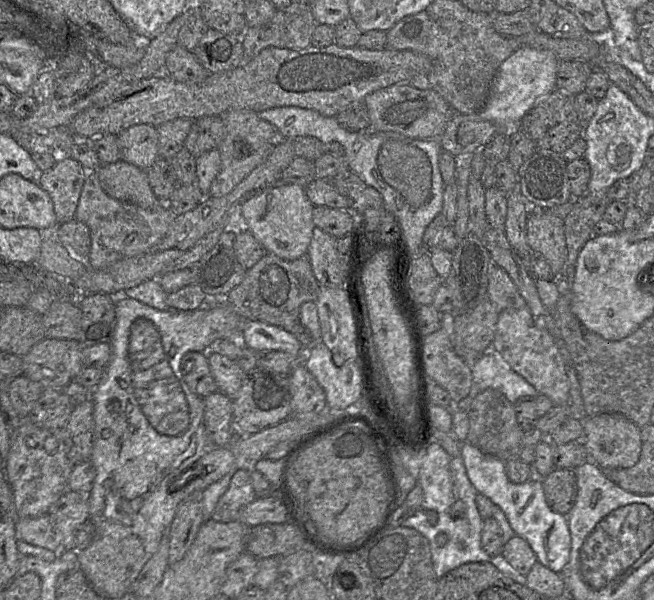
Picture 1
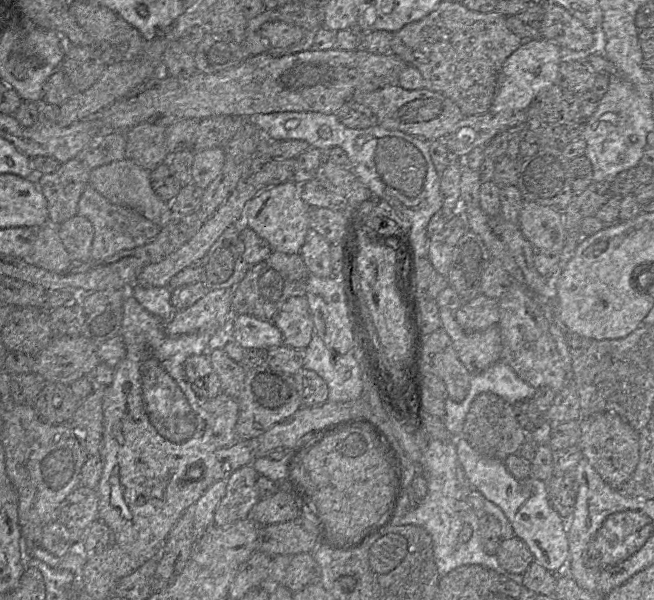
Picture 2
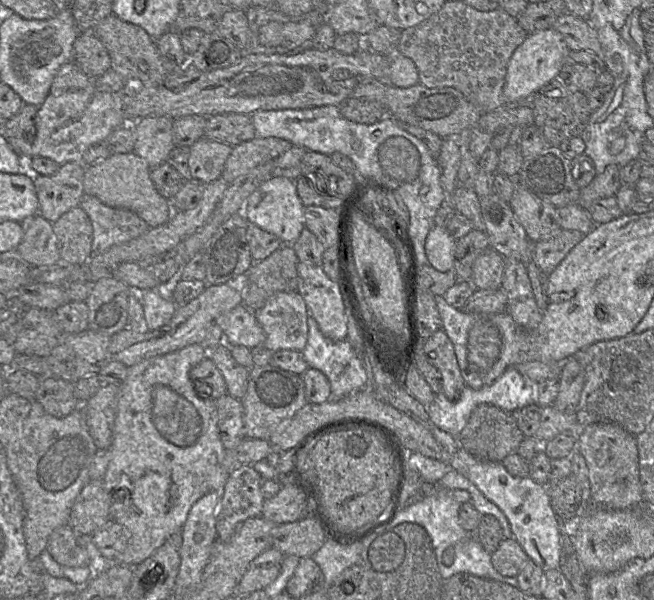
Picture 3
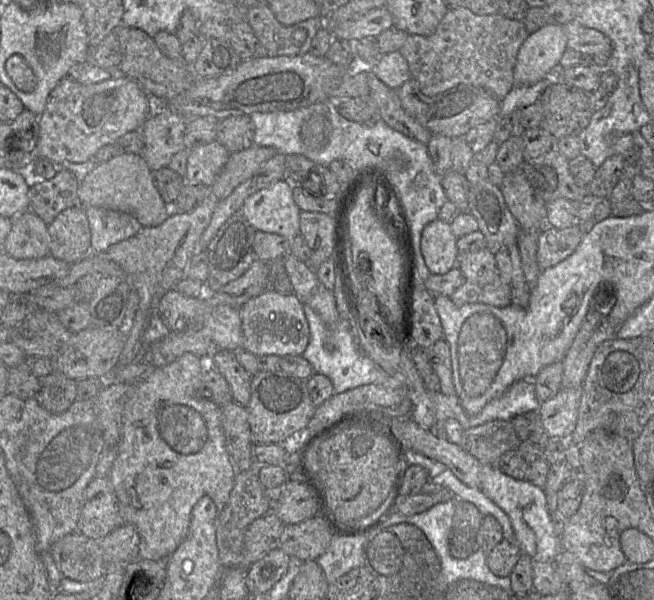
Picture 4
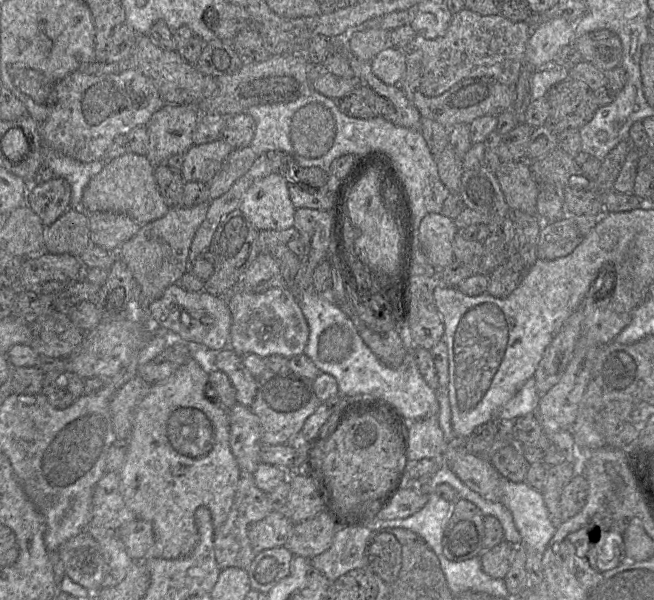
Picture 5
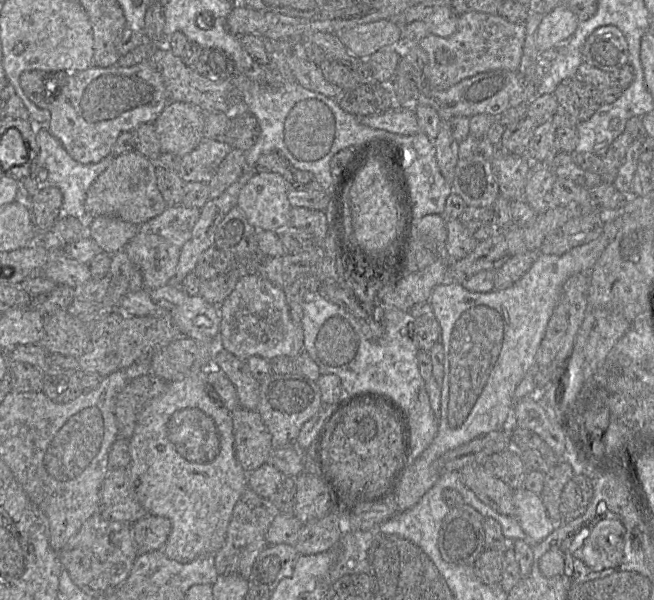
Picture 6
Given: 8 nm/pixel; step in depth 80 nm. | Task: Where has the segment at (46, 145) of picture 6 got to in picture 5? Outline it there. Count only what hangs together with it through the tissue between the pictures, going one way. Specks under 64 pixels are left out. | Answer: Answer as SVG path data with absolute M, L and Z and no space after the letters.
M43 145L43 159L53 172L53 178L64 178L71 186L70 208L83 211L83 193L90 181L104 168L104 160L83 163Z

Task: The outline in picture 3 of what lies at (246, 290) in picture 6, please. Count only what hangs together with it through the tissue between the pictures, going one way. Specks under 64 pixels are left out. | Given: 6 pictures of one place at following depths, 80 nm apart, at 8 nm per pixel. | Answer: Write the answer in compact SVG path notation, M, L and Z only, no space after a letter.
M277 292L254 313L265 332L263 346L271 351L302 351L308 339L308 310L297 292Z

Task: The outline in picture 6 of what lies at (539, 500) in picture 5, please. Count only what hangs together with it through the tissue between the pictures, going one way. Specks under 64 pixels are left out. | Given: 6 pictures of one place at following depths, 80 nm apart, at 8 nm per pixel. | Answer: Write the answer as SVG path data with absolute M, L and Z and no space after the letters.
M524 487L514 490L515 516L532 544L544 540L554 530L541 496Z

